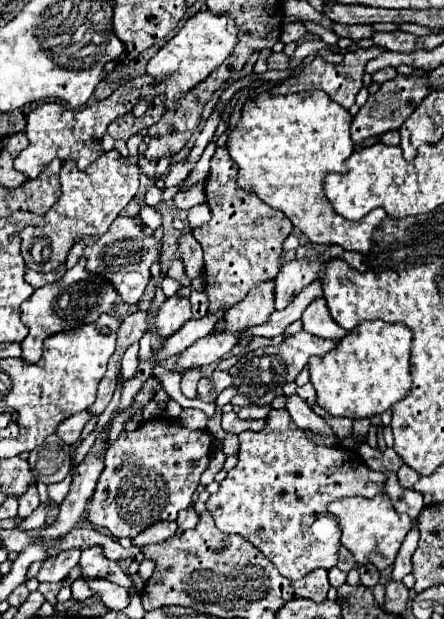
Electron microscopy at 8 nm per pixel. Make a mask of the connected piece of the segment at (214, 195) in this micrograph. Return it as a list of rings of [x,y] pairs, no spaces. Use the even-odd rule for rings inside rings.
[[[227,146],[217,148],[205,180],[207,204],[213,216],[205,226],[193,230],[193,236],[203,246],[205,254],[203,280],[207,284],[205,294],[209,296],[209,314],[219,310],[227,312],[231,306],[245,300],[255,286],[273,280],[281,268],[283,242],[293,230],[293,224],[283,212],[267,206],[259,200],[259,196],[255,196],[255,192],[239,188],[235,176],[237,168],[227,152]]]

